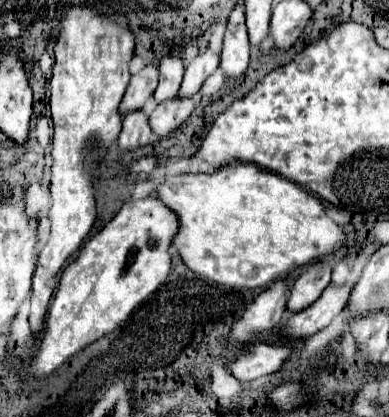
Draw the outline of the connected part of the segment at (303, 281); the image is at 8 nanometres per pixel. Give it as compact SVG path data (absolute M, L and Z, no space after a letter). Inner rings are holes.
M316 261L306 265L304 273L300 273L296 283L292 285L286 307L290 311L302 311L322 295L328 283L330 283L330 265L326 261Z

